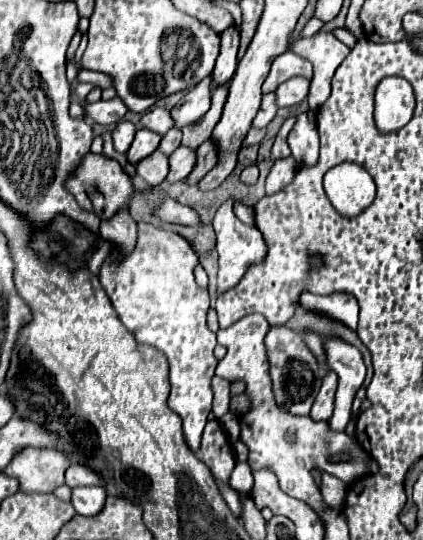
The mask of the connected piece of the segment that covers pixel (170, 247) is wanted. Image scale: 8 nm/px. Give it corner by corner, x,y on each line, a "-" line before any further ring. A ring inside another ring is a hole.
139,223
139,239
133,249
121,263
115,261
113,255
109,255
101,267
99,281
105,287
115,311
119,313
119,319
123,325
137,337
139,343
153,345
161,349
169,359
169,407
181,417
183,421
183,435
187,445
197,453
201,445
203,427
207,423
207,415
211,413
211,379
215,375
217,359
213,355
213,349
217,345
215,333
207,327
207,311
209,311
209,293
207,289
197,287
193,277
193,267
199,263
195,251
191,245
177,233
163,231
159,227
153,227
149,223

